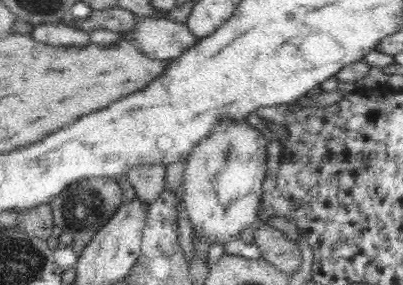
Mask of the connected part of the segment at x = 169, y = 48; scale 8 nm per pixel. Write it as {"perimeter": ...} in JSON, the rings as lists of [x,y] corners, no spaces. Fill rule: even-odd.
{"perimeter":[[[164,16],[139,17],[135,27],[124,36],[146,57],[156,61],[175,60],[198,41],[186,24]]]}

